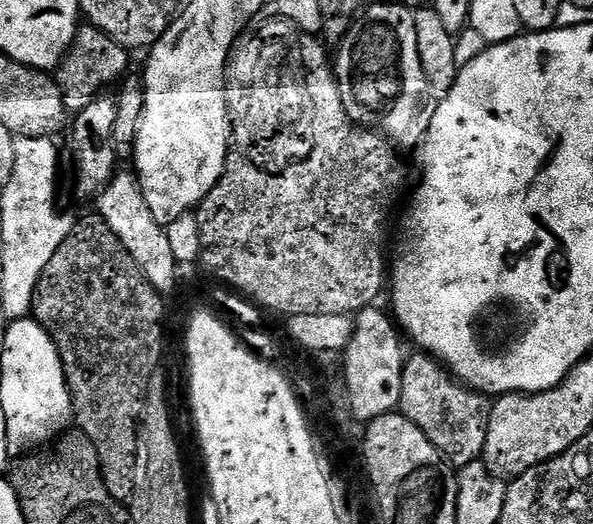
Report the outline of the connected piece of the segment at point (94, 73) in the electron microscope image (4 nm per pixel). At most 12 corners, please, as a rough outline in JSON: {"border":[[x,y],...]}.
{"border":[[77,27],[54,72],[66,108],[82,109],[129,71],[129,49]]}

